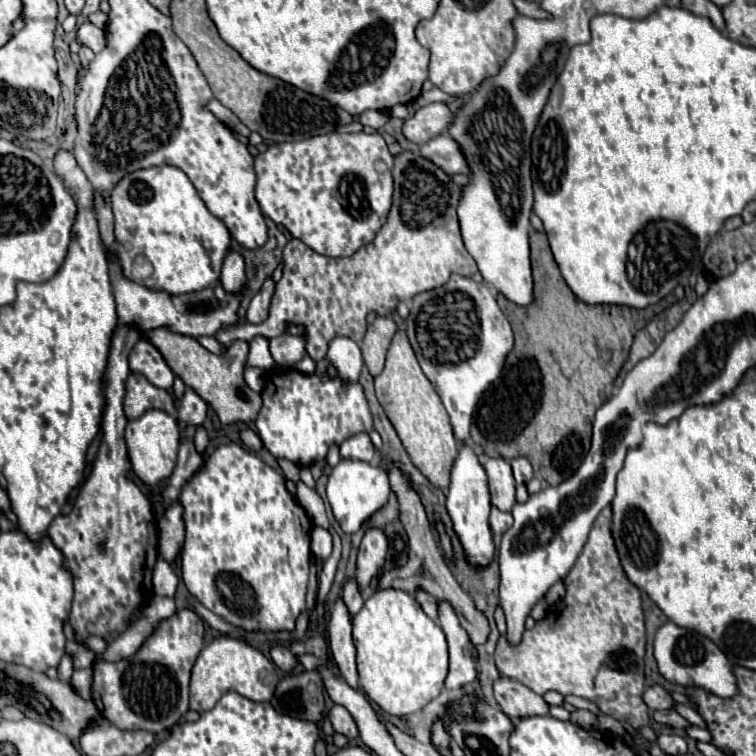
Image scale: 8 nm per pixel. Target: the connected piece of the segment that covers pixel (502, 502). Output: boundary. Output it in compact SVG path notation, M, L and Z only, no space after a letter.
M488 458L484 464L484 470L488 474L488 486L490 486L490 496L492 496L492 506L498 510L510 512L516 498L516 488L514 488L514 476L510 462L504 458Z

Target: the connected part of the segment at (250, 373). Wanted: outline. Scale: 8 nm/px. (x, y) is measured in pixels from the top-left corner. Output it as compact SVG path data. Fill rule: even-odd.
M246 368L244 378L246 378L246 384L248 384L252 390L258 392L258 390L264 388L264 370L260 370L260 368Z

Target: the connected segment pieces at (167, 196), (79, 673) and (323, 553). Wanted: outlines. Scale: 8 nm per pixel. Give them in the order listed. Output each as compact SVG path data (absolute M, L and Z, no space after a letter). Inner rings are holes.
M166 164L134 170L114 186L110 202L114 210L114 236L116 236L114 252L122 262L126 278L154 290L166 290L168 294L186 294L218 284L220 268L230 248L230 232L220 218L208 212L194 184L180 168Z
M92 668L86 670L74 670L72 686L82 698L90 698L90 684L92 684Z
M316 526L312 530L312 552L320 560L330 558L330 554L332 554L332 534L330 534L330 530L326 530L322 526Z

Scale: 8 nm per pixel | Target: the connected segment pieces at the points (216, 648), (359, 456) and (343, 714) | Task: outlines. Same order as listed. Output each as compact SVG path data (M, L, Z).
M218 636L202 648L192 668L190 680L190 710L212 710L226 692L238 692L252 702L268 702L276 690L278 672L272 660L260 650L232 636Z
M366 432L356 434L346 438L340 444L340 456L342 458L352 458L352 460L364 460L364 462L372 462L376 456L376 448L370 440L370 436Z
M332 706L330 712L328 712L328 718L330 718L330 722L332 722L332 728L334 728L338 734L344 734L348 740L358 738L358 728L356 728L350 712L348 712L344 706Z

